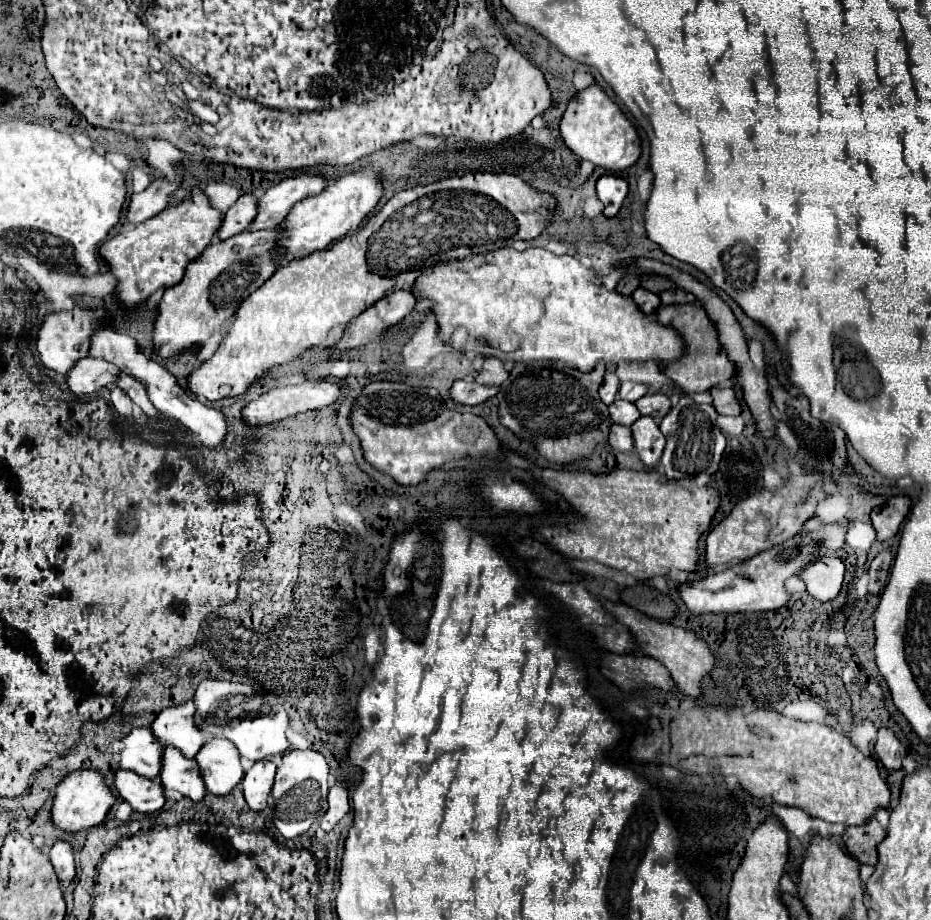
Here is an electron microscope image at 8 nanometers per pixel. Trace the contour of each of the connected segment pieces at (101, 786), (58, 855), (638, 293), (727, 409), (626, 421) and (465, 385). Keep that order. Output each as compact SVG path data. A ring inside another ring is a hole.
M95 770L71 772L53 788L53 792L55 792L55 798L53 798L53 806L51 806L51 822L55 828L59 828L63 832L71 832L71 834L101 824L107 816L107 810L115 802L111 788L105 784L103 776Z
M57 840L49 852L49 860L53 864L53 870L59 878L59 884L61 888L65 890L71 880L75 878L75 862L73 862L73 852L71 852L71 846L67 842L61 842Z
M637 288L631 298L635 300L635 304L639 306L639 310L641 310L643 314L653 314L653 312L661 306L659 296L653 294L653 292L647 292L647 290L643 290L643 288Z
M725 386L725 388L711 388L709 390L711 398L713 398L713 408L717 410L717 414L727 414L727 416L739 416L741 412L741 404L735 398L735 390L733 386Z
M615 400L611 406L609 406L609 416L613 422L619 422L623 426L631 426L635 422L635 418L639 418L639 410L635 408L635 404L627 402L627 400Z
M465 378L465 380L457 380L451 388L451 398L459 404L467 404L467 406L475 406L481 404L489 398L493 398L501 388L499 386L485 386L479 384L475 378Z

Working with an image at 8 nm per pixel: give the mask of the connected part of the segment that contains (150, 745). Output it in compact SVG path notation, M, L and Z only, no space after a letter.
M133 728L127 736L123 736L121 742L123 742L123 750L121 750L119 766L123 770L131 770L145 778L155 778L159 774L159 756L163 756L163 748L159 748L159 744L155 744L155 738L151 736L149 728Z

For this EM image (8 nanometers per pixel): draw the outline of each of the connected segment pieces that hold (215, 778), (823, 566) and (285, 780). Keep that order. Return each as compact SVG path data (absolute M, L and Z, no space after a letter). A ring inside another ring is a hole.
M211 738L195 756L205 788L215 796L229 794L243 778L239 752L233 742L225 738Z
M823 556L809 562L797 576L807 584L807 592L813 598L817 598L819 602L829 602L839 594L843 574L845 566L839 558Z
M289 750L283 756L283 764L277 768L273 784L275 816L273 822L285 838L295 838L309 830L327 812L327 790L329 790L329 764L323 754L311 750Z

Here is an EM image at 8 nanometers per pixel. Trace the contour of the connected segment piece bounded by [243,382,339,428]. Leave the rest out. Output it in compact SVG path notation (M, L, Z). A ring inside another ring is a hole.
M303 382L303 384L289 384L289 386L279 386L279 388L273 388L271 392L267 394L261 394L257 400L249 402L245 408L243 408L243 422L251 428L257 428L257 426L267 426L267 424L273 424L273 422L279 422L283 418L289 418L289 416L295 416L299 412L307 412L307 410L317 410L317 408L323 408L327 404L333 404L335 400L339 398L339 386L335 384L329 384L329 382Z

